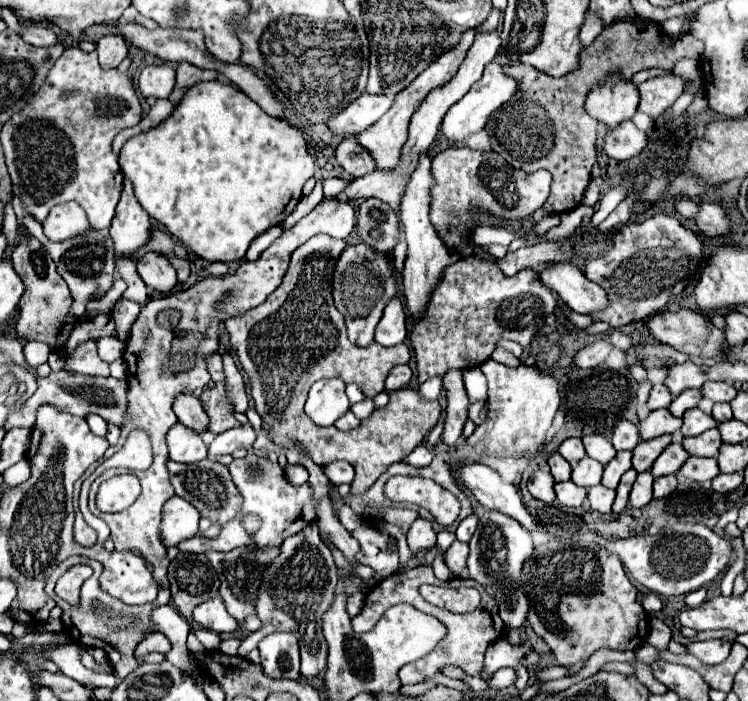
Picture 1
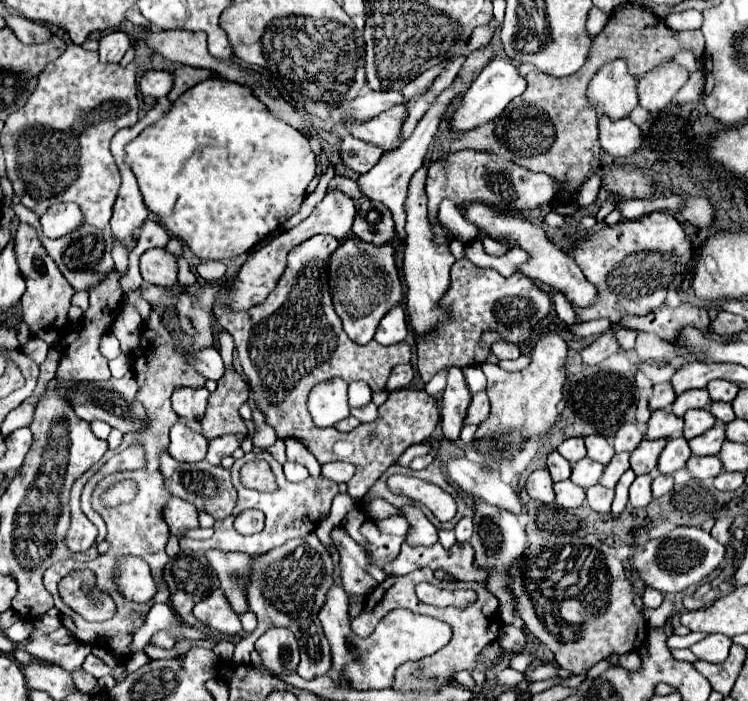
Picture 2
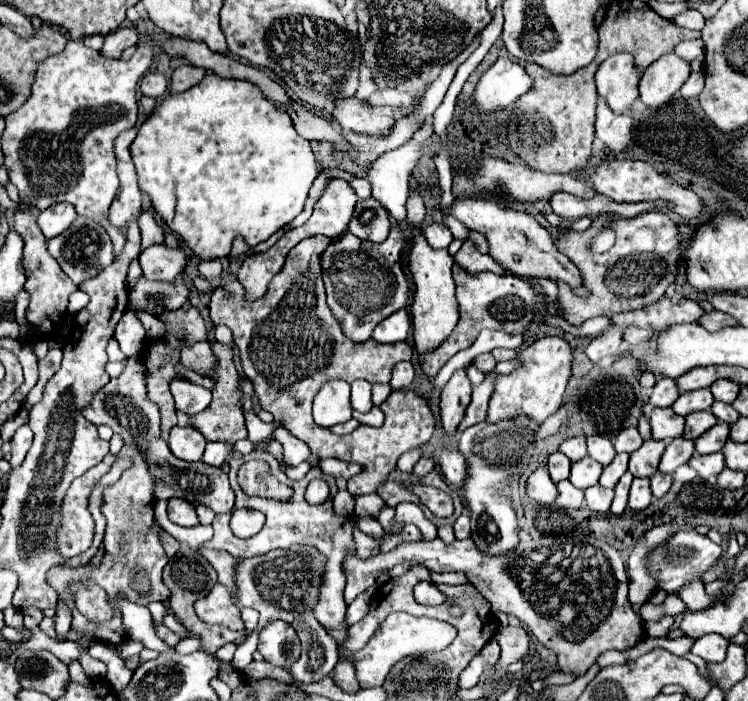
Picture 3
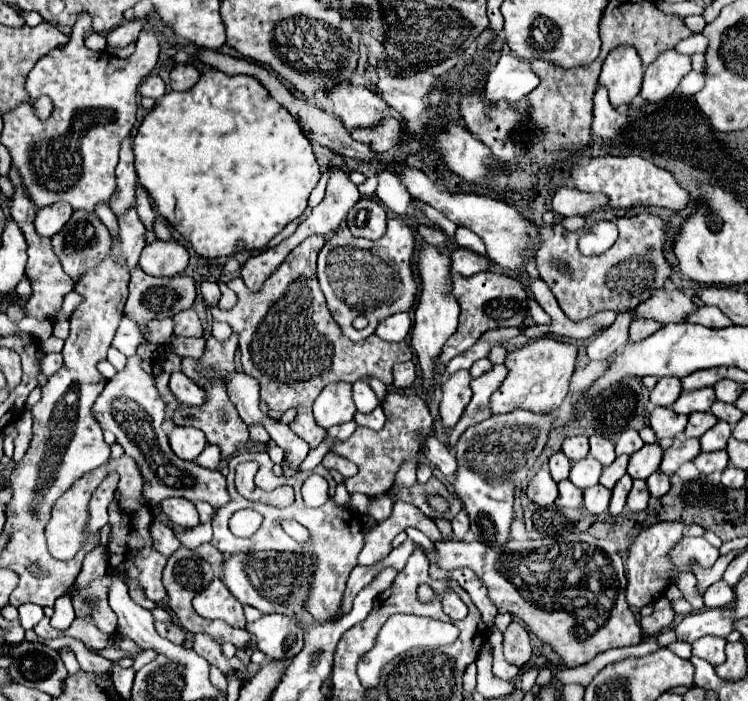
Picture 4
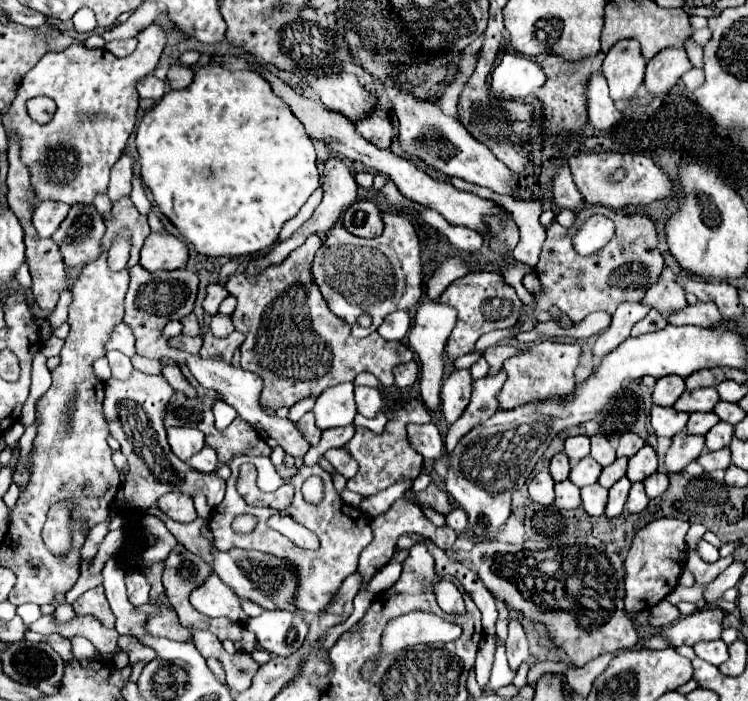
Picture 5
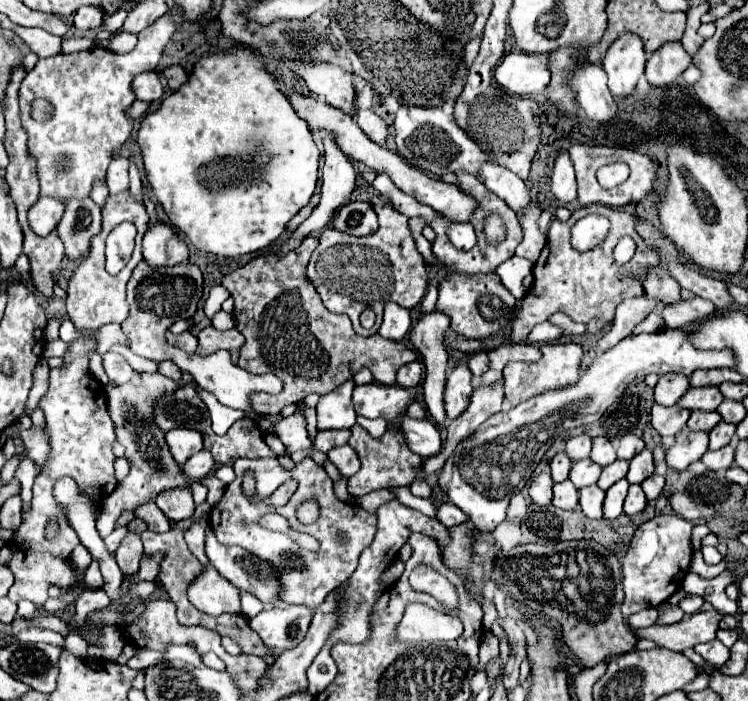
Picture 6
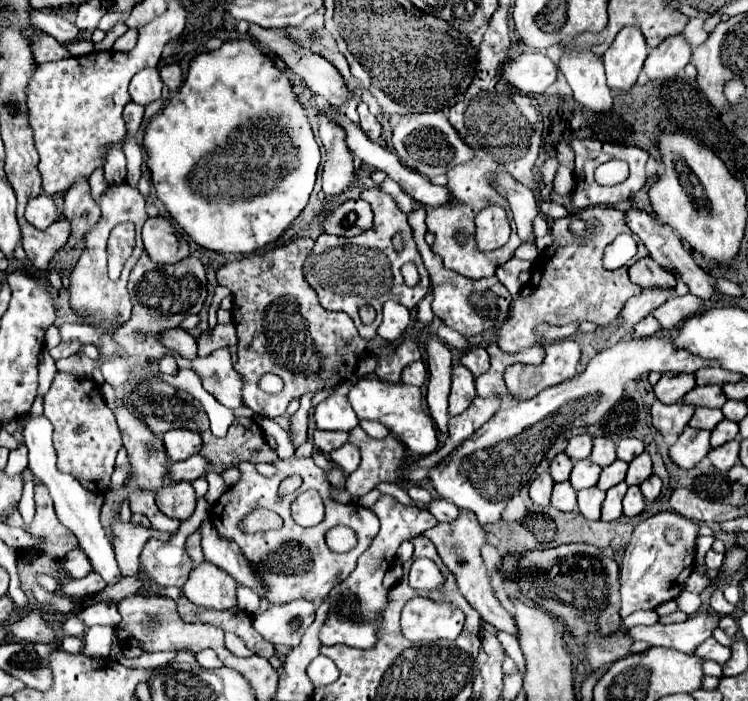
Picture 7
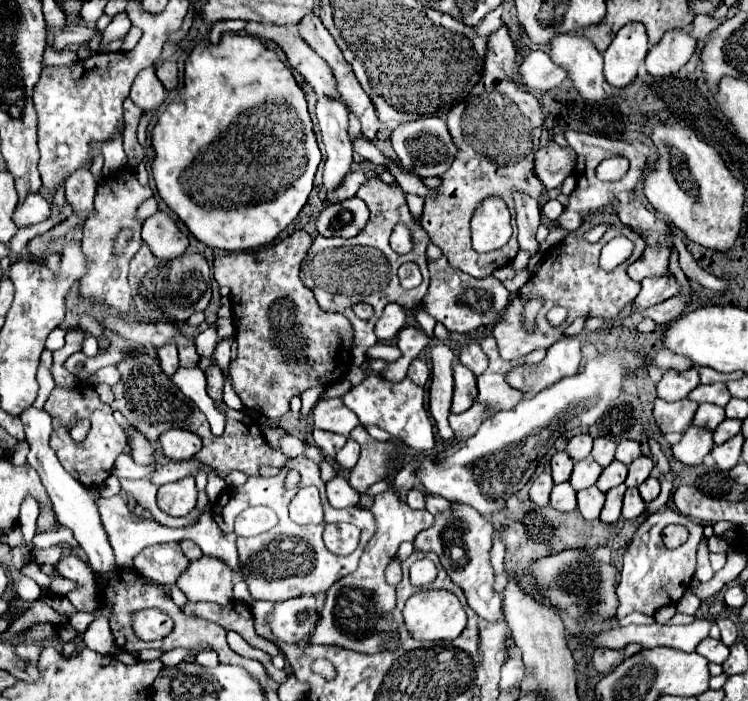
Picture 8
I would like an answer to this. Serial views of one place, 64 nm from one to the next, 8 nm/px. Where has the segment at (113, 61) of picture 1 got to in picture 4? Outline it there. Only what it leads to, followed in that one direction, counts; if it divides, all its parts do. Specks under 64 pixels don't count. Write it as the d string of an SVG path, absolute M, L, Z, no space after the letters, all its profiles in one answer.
M134 18L134 20L130 20L130 22L126 22L126 24L122 24L122 26L114 28L114 30L110 30L110 32L106 34L106 40L108 40L106 52L114 54L116 48L122 48L122 46L128 46L128 44L136 42L136 40L138 40L138 34L140 34L140 30L142 30L142 26L144 26L144 22L142 22L140 18Z

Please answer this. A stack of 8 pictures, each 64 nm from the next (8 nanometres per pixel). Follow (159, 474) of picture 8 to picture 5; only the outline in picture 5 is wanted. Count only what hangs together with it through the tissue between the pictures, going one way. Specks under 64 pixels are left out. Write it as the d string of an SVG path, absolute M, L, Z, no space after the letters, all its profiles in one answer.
M210 446L202 448L200 454L196 454L196 456L190 458L190 464L192 464L192 468L196 468L196 470L200 470L200 472L214 472L216 466L218 466L216 450L212 450Z

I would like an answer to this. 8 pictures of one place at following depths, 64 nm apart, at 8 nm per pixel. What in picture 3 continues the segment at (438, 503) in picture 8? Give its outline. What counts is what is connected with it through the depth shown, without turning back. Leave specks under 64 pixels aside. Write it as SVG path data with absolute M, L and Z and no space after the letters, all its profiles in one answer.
M464 512L464 514L462 514L458 520L456 520L456 524L454 524L454 532L456 532L456 538L458 538L458 540L470 538L472 530L468 512Z

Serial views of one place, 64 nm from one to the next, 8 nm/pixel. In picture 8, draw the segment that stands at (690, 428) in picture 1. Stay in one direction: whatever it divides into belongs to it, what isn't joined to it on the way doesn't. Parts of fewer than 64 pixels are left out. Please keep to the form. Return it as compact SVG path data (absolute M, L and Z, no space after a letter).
M700 404L698 410L696 410L696 414L694 414L692 424L694 424L694 426L708 428L708 430L714 430L722 420L726 420L724 408L712 406L712 404Z

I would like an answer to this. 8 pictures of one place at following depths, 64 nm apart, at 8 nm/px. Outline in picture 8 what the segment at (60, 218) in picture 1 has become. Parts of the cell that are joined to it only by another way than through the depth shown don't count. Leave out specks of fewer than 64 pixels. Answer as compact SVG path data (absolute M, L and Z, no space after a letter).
M30 194L14 210L14 222L22 228L22 226L44 222L50 218L50 214L52 214L52 204L48 204L42 194Z

